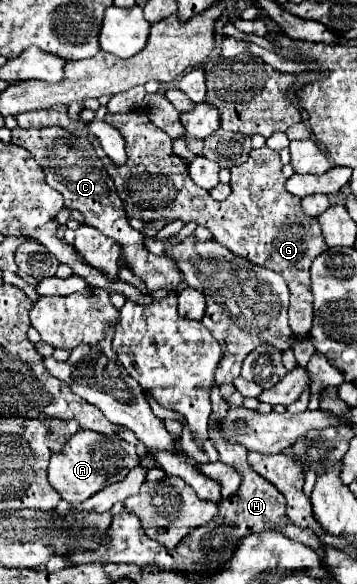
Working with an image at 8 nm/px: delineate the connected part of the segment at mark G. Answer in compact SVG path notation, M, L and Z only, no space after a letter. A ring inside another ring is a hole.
M55 105L52 109L32 111L18 115L16 121L24 129L40 129L40 127L64 127L76 137L88 137L94 143L98 157L102 159L108 175L114 179L116 191L124 203L124 209L130 217L138 217L144 221L194 221L196 225L204 225L212 231L214 241L228 247L234 255L240 255L256 265L264 265L284 277L290 289L290 327L294 335L308 335L312 327L312 293L310 293L310 273L308 267L320 251L326 251L324 237L320 235L320 225L312 217L306 217L300 211L300 199L290 195L284 189L286 177L282 175L282 161L276 151L266 145L260 149L252 149L248 161L230 169L232 193L226 201L212 201L212 197L196 187L188 177L188 167L182 157L172 151L172 139L148 119L144 111L130 111L118 115L106 115L106 123L116 127L126 139L128 161L122 167L116 167L106 153L102 151L98 139L88 135L72 123L66 115L68 105Z

